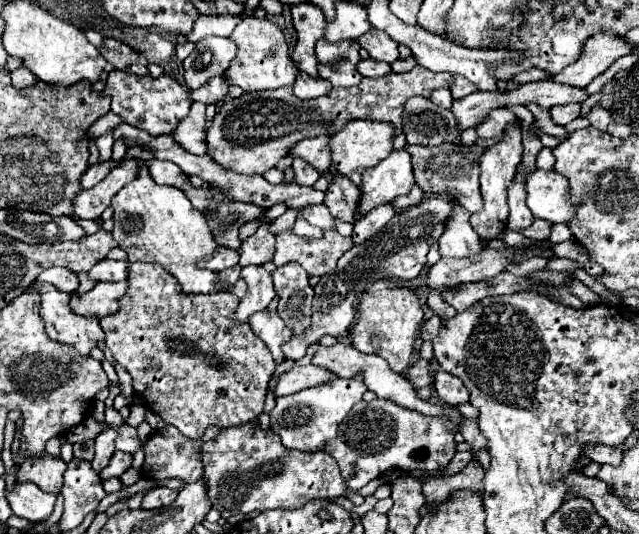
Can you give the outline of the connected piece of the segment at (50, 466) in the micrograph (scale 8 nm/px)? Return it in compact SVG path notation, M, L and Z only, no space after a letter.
M50 455L44 457L28 457L16 471L16 483L36 483L42 491L58 495L64 485L66 463L62 459L54 459Z

